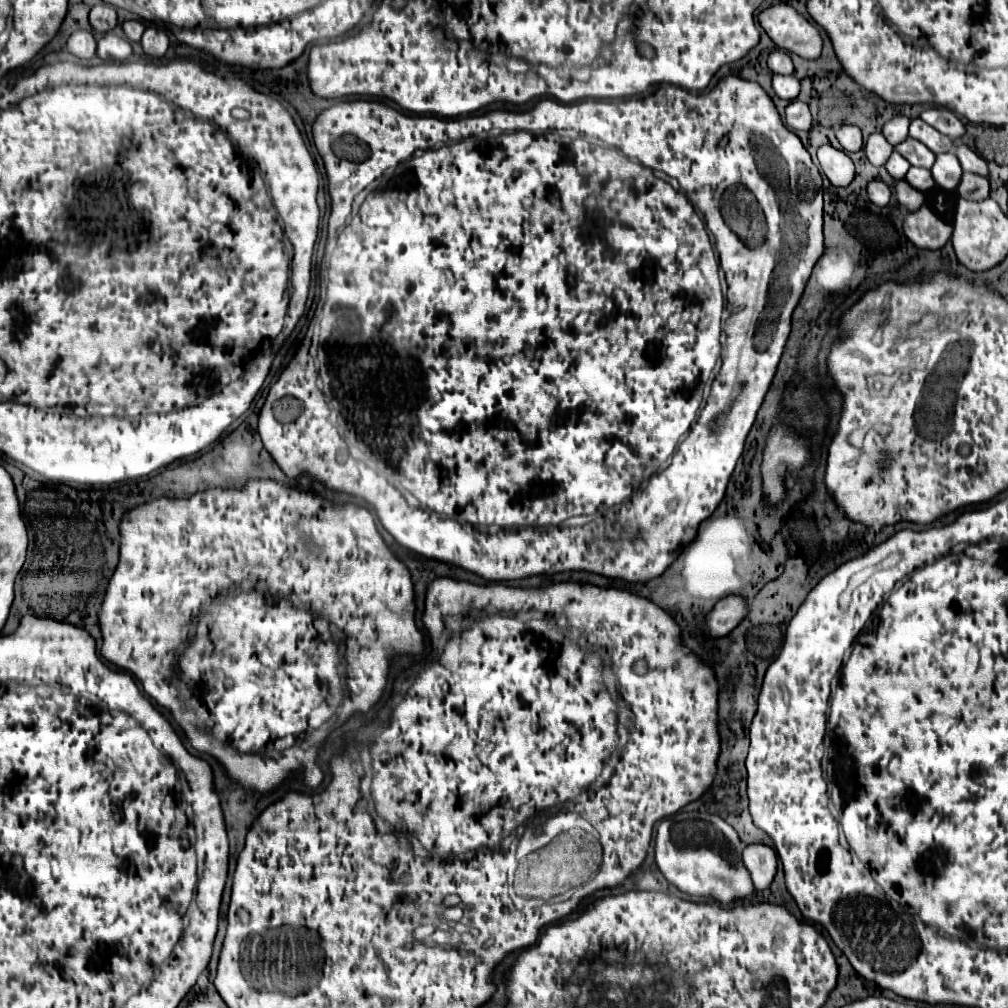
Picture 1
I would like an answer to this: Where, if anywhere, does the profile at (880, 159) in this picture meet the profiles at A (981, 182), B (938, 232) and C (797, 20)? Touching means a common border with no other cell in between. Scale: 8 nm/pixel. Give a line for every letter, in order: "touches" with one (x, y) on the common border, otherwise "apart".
A: apart
B: apart
C: apart

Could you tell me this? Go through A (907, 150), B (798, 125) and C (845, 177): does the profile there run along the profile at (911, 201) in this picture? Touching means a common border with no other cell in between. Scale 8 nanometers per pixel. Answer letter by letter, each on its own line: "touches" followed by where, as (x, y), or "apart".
A: apart
B: apart
C: apart

